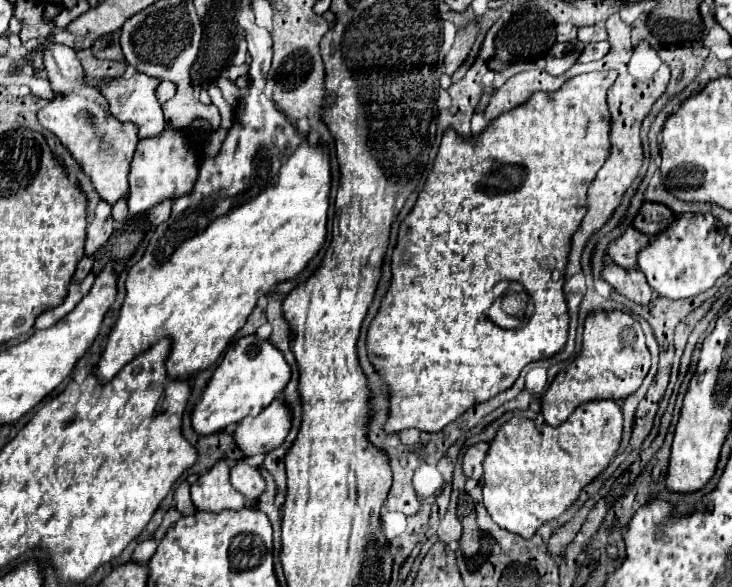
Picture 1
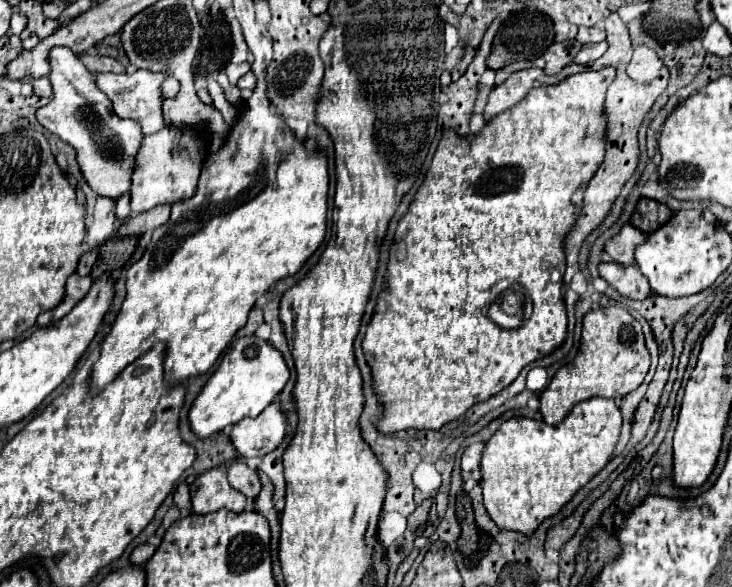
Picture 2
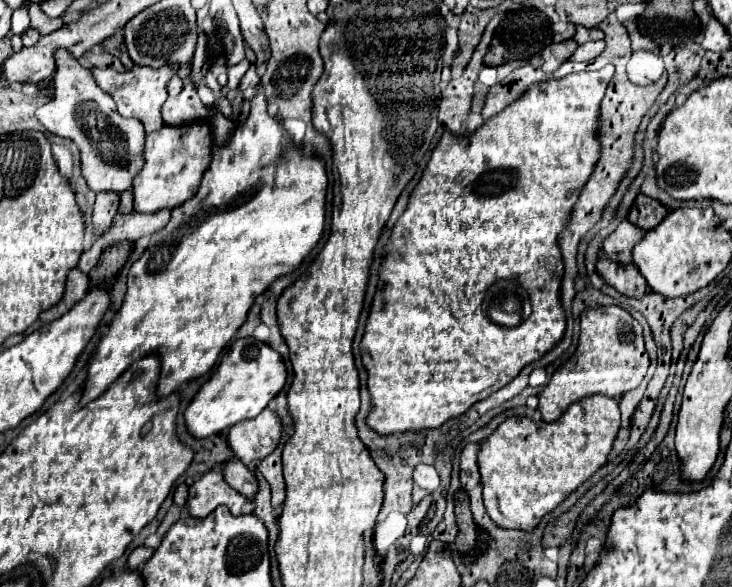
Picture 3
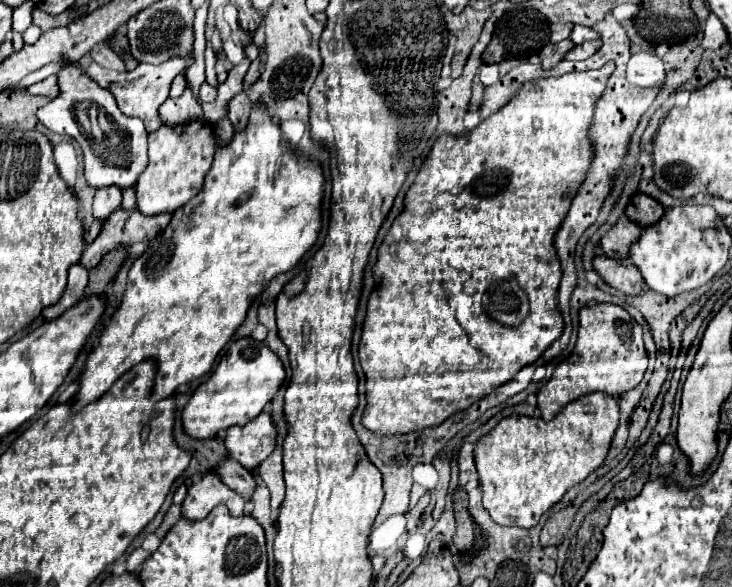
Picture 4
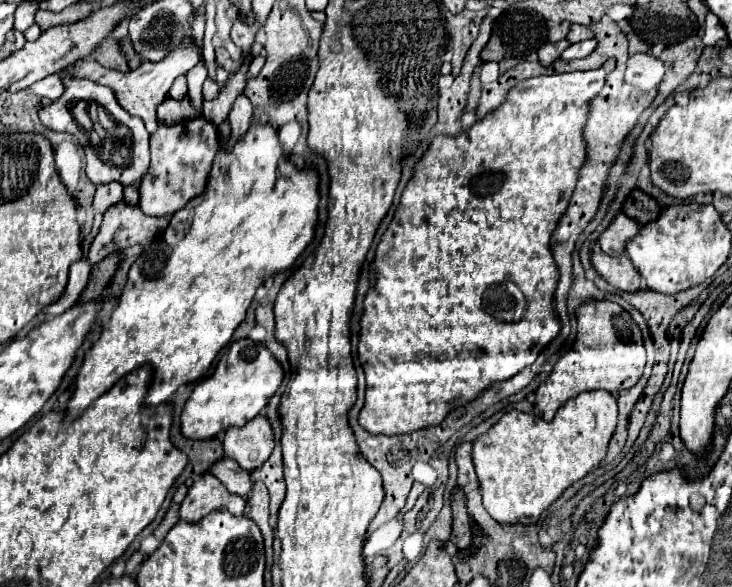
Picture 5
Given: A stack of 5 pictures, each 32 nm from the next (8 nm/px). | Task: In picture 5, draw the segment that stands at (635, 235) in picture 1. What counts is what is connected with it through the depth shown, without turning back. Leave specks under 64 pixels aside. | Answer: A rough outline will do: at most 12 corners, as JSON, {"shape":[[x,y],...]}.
{"shape":[[616,214],[598,236],[604,254],[618,256],[640,230],[636,220]]}

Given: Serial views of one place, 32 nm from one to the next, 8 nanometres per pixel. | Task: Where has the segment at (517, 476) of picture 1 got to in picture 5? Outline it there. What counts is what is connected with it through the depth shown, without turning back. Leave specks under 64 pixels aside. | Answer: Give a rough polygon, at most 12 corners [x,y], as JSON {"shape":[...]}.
{"shape":[[614,394],[472,442],[484,508],[530,524],[606,456]]}

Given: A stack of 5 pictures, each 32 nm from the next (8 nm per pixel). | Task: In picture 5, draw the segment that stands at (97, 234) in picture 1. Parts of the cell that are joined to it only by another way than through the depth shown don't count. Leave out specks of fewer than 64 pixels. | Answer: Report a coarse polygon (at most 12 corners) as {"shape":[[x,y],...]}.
{"shape":[[110,182],[96,188],[94,210],[106,212],[122,200],[124,186]]}

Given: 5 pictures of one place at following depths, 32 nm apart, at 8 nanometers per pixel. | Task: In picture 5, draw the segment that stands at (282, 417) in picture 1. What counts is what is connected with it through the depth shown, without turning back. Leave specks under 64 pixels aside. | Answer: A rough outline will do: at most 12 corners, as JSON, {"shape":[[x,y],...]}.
{"shape":[[264,414],[228,428],[224,456],[246,472],[274,448]]}

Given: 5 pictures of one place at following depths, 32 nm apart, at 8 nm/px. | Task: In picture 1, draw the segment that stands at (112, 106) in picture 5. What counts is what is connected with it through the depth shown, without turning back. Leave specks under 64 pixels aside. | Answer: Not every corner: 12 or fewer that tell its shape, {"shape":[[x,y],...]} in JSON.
{"shape":[[72,48],[44,52],[38,122],[100,198],[128,194],[138,126],[110,114]]}

